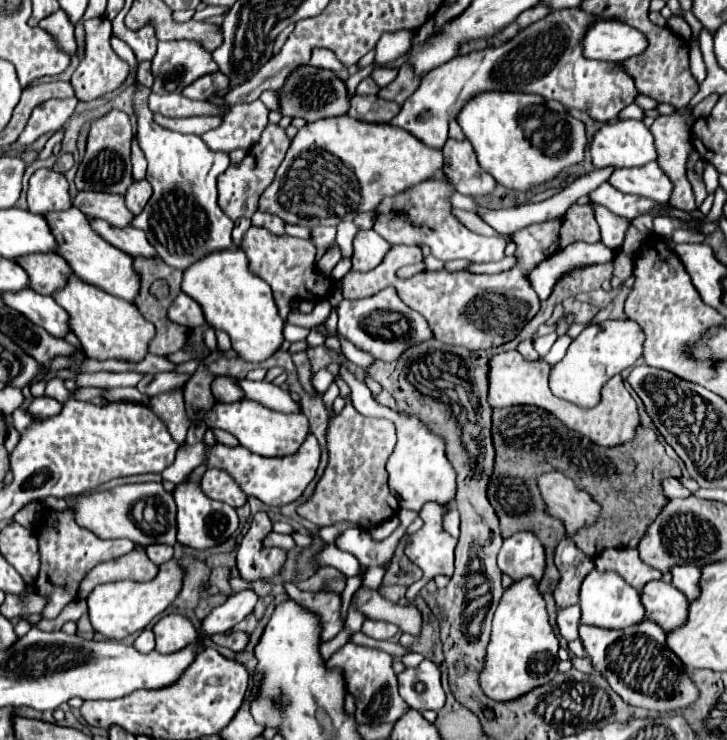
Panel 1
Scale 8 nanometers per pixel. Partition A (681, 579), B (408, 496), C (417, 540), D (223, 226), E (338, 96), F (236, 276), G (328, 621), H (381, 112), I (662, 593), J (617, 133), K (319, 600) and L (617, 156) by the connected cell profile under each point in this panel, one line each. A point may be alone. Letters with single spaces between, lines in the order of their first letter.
A
B
C
D
E
F
G K
H
I
J L

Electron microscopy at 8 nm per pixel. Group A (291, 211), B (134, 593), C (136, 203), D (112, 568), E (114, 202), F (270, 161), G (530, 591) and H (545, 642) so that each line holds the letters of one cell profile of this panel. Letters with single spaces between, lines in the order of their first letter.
A
B
C
D
E
F
G H

